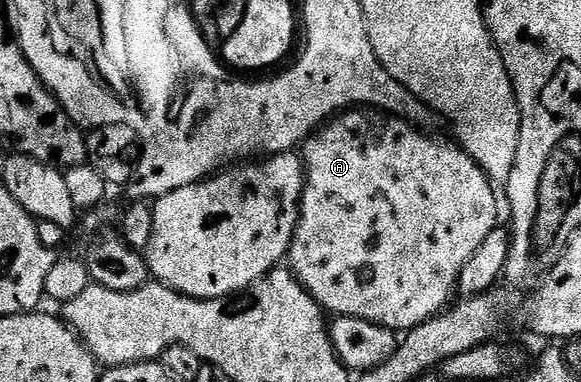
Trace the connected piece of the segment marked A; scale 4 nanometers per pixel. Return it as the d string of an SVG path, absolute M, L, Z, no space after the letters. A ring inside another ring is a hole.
M346 110L337 118L331 119L321 129L320 135L322 137L319 140L309 141L310 149L304 152L304 166L308 171L304 193L304 215L298 223L296 239L288 253L289 267L298 281L312 294L312 298L316 298L327 313L335 317L350 316L353 320L367 320L391 328L395 334L405 334L411 328L420 326L439 315L453 301L450 299L456 296L458 280L464 266L476 254L476 250L484 246L488 234L492 234L499 227L498 196L494 193L495 185L486 171L469 156L465 148L454 142L445 144L442 140L433 140L432 137L426 136L430 134L423 129L401 120L399 116L391 116L389 112Z

